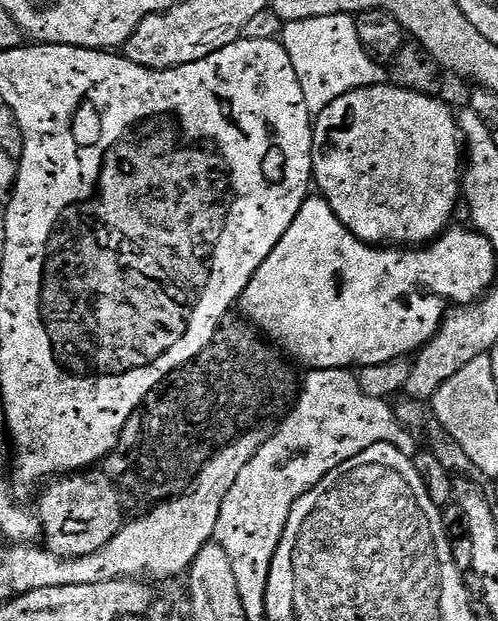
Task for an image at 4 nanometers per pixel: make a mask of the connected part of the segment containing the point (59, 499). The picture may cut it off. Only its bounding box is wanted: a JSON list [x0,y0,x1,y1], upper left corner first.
[36,468,124,556]

